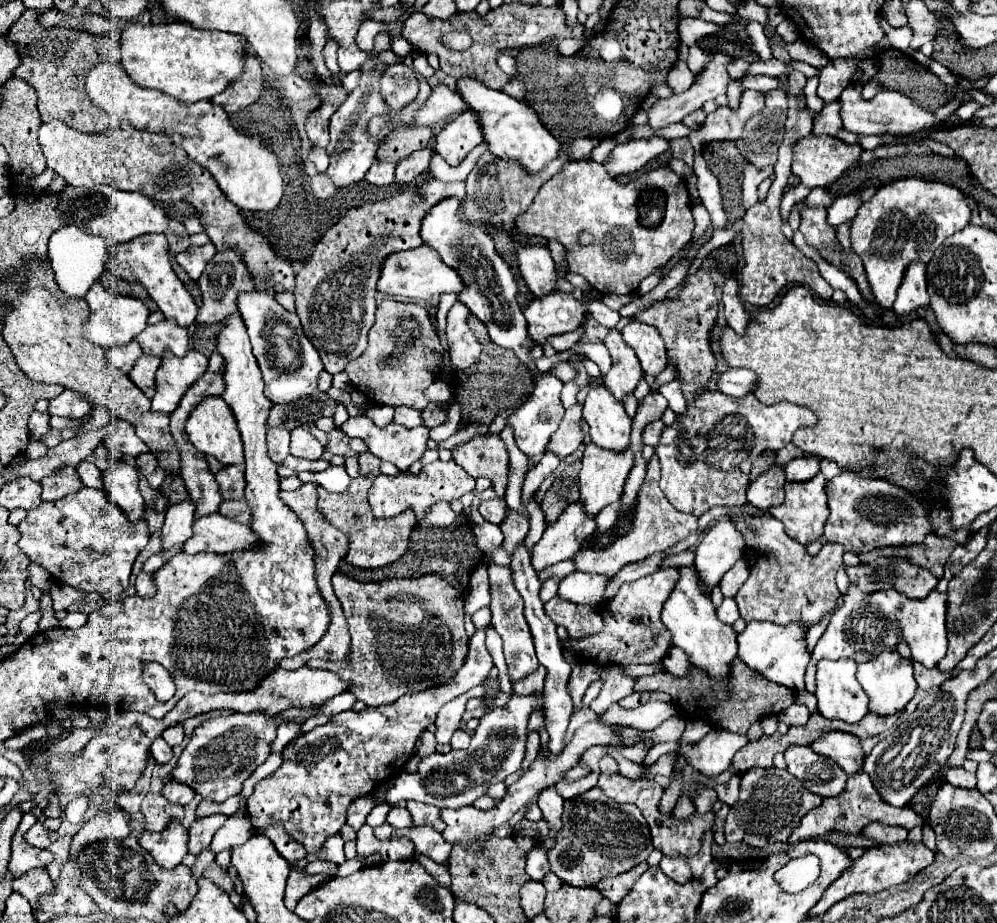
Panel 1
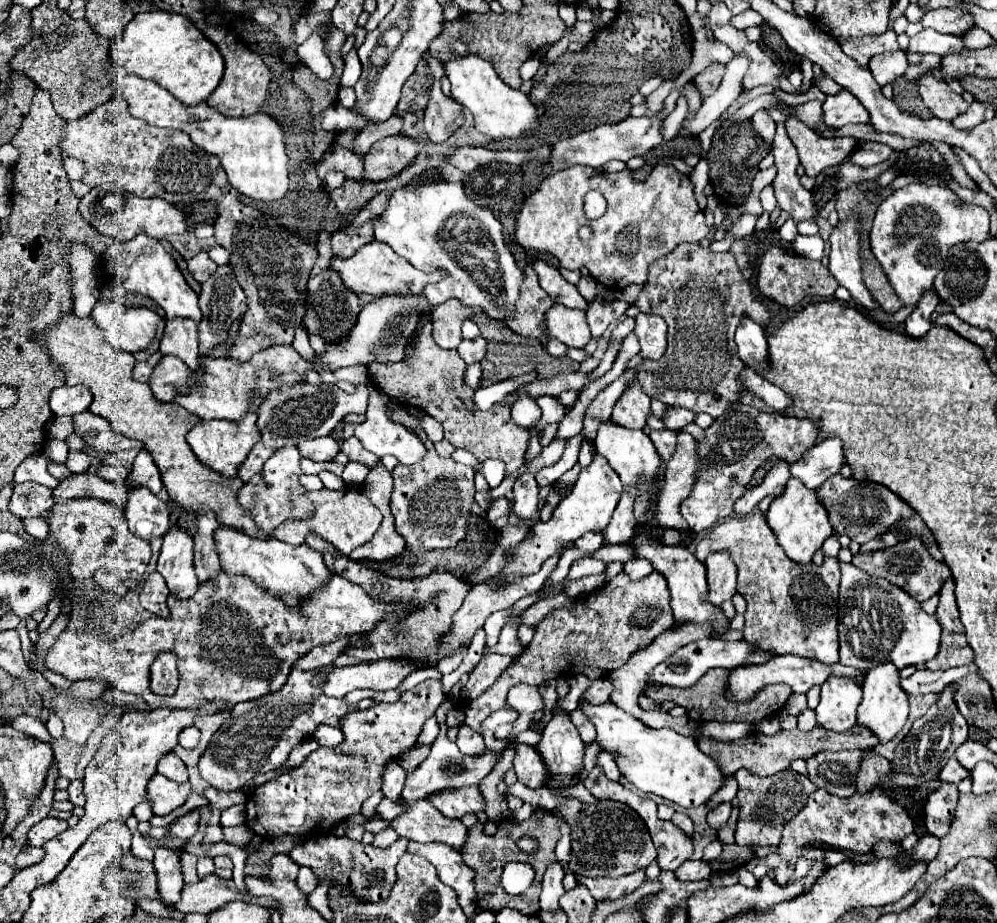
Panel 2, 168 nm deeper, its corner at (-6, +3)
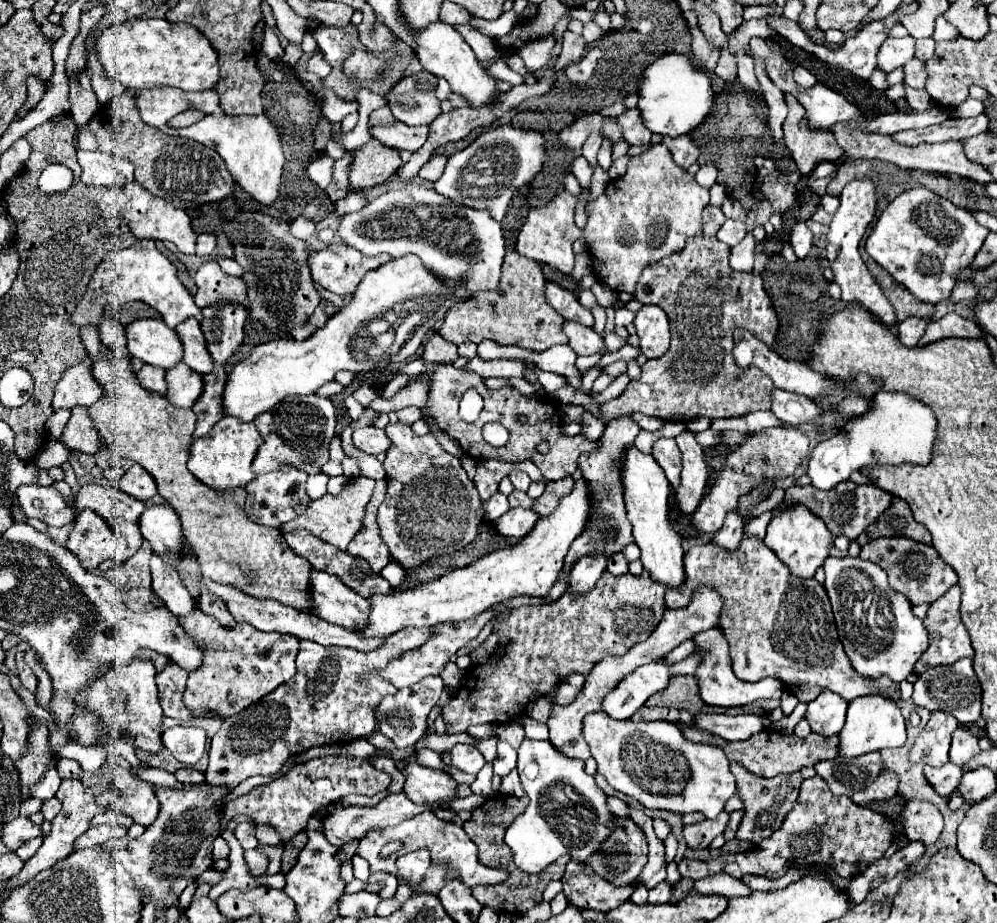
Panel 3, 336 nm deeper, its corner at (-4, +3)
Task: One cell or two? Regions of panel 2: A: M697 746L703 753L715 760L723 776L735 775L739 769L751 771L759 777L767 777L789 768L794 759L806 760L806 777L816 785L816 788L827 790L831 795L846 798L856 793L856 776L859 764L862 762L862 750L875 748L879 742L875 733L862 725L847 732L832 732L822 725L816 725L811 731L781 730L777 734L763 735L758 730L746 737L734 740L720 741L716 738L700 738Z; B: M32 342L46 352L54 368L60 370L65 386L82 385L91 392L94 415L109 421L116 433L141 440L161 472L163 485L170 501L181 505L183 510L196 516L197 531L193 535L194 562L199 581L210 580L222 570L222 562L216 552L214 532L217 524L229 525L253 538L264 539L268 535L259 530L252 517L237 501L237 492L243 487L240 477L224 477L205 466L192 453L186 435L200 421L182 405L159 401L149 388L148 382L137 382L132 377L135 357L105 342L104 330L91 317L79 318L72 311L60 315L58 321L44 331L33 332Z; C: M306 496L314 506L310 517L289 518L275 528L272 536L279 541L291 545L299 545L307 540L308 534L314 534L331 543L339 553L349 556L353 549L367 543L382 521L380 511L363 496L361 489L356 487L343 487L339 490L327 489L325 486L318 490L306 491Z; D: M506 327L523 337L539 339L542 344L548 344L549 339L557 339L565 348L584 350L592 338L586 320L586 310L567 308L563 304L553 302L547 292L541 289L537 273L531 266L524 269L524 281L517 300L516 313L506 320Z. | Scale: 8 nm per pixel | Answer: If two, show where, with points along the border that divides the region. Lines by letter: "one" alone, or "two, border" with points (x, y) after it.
A: two, border (861, 750), (825, 749), (817, 751), (806, 760)
B: two, border (195, 515), (199, 511), (212, 511), (218, 523)
C: one
D: two, border (554, 302), (545, 311), (543, 328), (538, 338)

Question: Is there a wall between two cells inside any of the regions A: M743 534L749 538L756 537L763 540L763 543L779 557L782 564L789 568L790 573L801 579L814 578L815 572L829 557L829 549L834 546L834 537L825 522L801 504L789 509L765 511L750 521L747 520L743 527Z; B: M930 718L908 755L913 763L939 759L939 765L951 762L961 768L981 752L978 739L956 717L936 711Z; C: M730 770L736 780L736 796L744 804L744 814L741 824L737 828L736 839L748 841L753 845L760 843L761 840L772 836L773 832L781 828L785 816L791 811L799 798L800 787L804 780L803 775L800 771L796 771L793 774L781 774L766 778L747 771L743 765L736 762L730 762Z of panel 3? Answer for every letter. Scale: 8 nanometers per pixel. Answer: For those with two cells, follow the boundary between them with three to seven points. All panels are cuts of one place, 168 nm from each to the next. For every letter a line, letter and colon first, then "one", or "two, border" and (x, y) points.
A: two, border (776, 511), (766, 526), (762, 539)
B: two, border (960, 725), (951, 736), (949, 745), (950, 761)
C: one

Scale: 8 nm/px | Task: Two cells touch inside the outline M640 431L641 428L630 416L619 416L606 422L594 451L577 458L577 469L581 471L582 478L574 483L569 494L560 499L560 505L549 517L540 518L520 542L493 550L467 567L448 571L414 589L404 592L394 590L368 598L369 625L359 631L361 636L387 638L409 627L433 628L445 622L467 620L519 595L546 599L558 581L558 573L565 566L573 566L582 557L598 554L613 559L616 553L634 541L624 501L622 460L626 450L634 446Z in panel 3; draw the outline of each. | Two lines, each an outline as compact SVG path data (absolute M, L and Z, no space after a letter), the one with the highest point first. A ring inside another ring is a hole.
M619 416L606 422L603 435L597 441L594 451L583 453L577 458L577 469L581 471L583 480L589 486L589 498L592 499L592 514L585 524L584 533L577 537L569 546L565 556L565 566L573 566L582 557L607 555L611 560L616 553L623 551L629 543L633 543L632 524L627 517L624 501L624 488L622 486L622 460L626 450L634 446L635 437L641 428L632 421L630 416Z
M581 478L574 483L572 491L560 499L560 505L557 506L553 513L549 517L540 518L539 522L534 525L533 530L515 545L493 550L493 552L481 556L467 567L448 571L448 573L438 576L435 580L414 589L404 592L394 590L390 591L389 594L377 594L368 598L370 603L369 625L366 626L366 629L359 631L361 636L387 638L393 633L398 633L401 629L409 627L433 628L434 625L445 622L467 620L489 608L495 608L498 603L519 595L530 595L546 599L549 591L554 587L554 583L558 581L558 573L562 568L565 568L565 556L569 552L569 546L581 533L584 533L585 524L588 524L588 519L592 514L592 499L589 498L589 492L589 486Z

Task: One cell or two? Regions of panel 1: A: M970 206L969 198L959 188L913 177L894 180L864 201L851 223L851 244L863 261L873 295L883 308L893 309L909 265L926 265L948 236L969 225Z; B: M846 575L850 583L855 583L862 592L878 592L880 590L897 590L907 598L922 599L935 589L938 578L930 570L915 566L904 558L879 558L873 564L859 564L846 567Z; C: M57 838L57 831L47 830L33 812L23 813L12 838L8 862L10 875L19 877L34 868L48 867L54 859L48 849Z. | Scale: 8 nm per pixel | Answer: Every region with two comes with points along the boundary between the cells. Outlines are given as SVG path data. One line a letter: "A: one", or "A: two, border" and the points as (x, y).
A: one
B: one
C: two, border (37, 822), (23, 835), (24, 839), (30, 845), (47, 849)

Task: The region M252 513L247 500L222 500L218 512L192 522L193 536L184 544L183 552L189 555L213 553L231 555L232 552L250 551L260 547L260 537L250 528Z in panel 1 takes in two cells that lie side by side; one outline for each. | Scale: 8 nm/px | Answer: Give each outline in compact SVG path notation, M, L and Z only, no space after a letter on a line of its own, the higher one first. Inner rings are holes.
M245 499L222 500L218 511L221 516L235 520L239 524L250 525L252 522L252 513Z
M219 511L194 520L192 529L193 536L185 542L183 548L183 552L189 555L231 555L232 552L250 551L260 547L260 537L250 525L225 518Z

